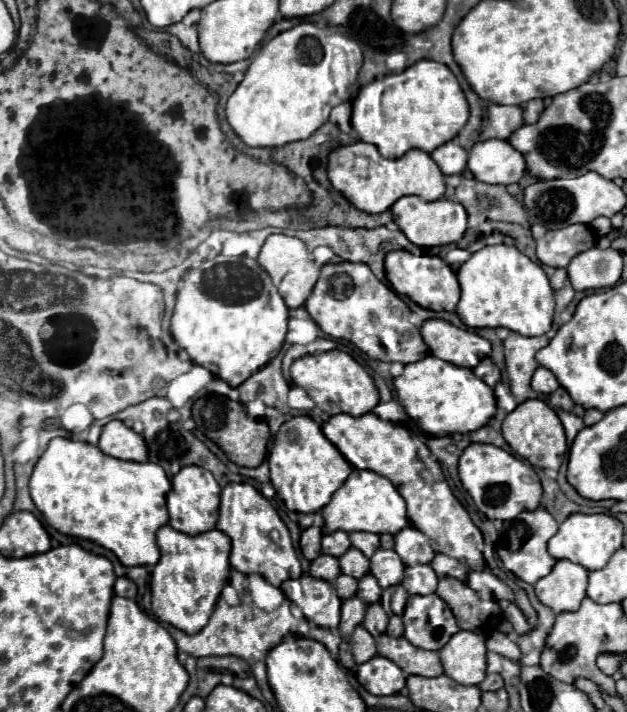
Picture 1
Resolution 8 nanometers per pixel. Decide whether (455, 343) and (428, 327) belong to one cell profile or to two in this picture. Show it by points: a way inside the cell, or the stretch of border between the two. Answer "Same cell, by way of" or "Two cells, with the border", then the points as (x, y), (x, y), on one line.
Same cell, by way of (447, 334)

